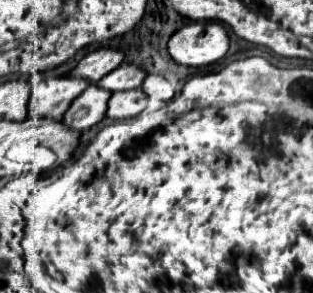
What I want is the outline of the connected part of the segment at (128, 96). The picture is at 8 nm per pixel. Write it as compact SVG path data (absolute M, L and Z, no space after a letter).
M141 89L133 91L117 91L111 95L107 103L107 117L113 121L123 121L137 117L147 105L147 97L143 95Z

